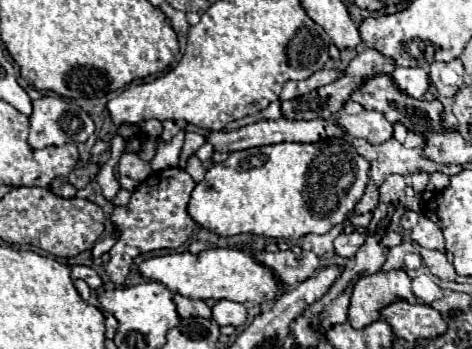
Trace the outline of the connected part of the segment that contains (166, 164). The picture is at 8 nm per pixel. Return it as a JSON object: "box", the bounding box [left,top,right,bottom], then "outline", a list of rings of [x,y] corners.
{"box":[150,130,184,170],"outline":[[[180,130],[170,142],[156,138],[156,156],[150,162],[152,170],[164,170],[164,168],[170,168],[170,166],[178,166],[182,144],[184,144],[184,130]]]}

